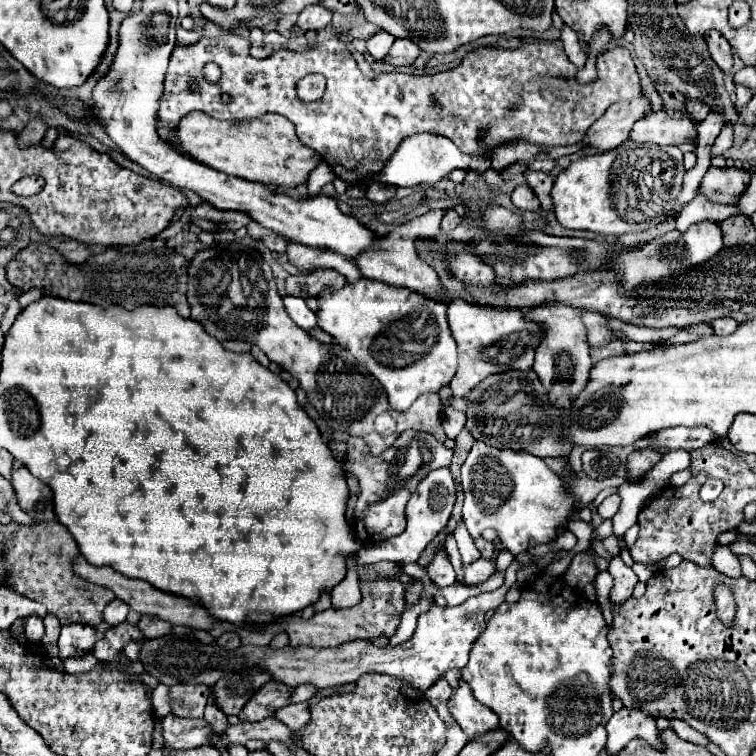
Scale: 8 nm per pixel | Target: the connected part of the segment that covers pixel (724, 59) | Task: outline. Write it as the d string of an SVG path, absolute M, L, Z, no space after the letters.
M708 31L704 35L704 39L708 43L708 51L710 51L714 63L722 71L728 71L732 67L732 47L730 47L730 43L724 39L724 35L720 31Z

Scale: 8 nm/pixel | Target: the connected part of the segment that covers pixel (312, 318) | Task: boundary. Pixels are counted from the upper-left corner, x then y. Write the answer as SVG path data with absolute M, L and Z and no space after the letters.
M288 295L288 297L284 297L284 307L286 307L288 315L292 317L292 321L294 321L298 327L302 327L302 329L306 329L306 331L310 331L310 329L316 327L316 313L308 309L308 305L306 305L304 299L300 299L300 297L290 297L290 295Z

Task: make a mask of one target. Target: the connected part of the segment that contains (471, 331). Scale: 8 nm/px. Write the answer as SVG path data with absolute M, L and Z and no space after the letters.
M454 299L448 307L448 323L458 343L458 371L450 381L454 397L466 397L482 379L502 371L528 371L534 363L534 351L542 341L540 323L526 319L522 309L482 307L464 299Z

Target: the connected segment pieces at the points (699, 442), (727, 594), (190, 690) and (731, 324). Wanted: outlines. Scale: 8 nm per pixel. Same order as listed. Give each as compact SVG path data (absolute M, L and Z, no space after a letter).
M670 427L670 429L662 429L654 435L648 435L648 441L652 445L664 447L668 451L676 451L676 449L684 449L684 451L694 451L704 447L706 443L714 441L716 435L706 429L706 427L696 427L696 429L688 429L688 427Z
M718 586L714 592L716 612L722 621L730 621L736 612L736 603L731 591L724 586Z
M178 683L170 687L172 713L178 717L202 717L208 703L210 687Z
M722 317L722 319L716 319L712 323L712 327L714 327L716 335L730 335L730 333L734 333L738 329L738 323L734 319L730 319L730 317Z

